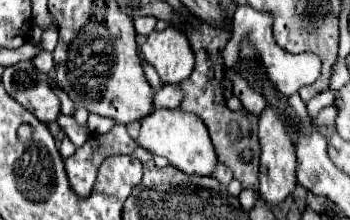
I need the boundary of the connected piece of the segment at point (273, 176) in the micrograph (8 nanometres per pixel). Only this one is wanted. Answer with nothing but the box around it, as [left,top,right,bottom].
[259,105,295,203]

